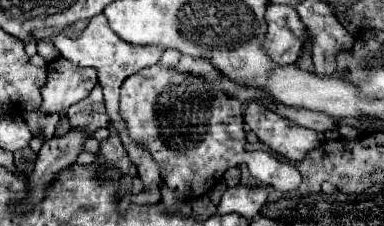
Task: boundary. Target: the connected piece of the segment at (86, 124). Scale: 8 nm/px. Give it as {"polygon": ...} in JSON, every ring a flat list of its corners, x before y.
{"polygon":[[97,84,87,98,73,104,73,108,67,110,67,116,71,118,71,128,81,128,87,134,93,134,97,128,107,128,109,116,105,112,101,86]]}

